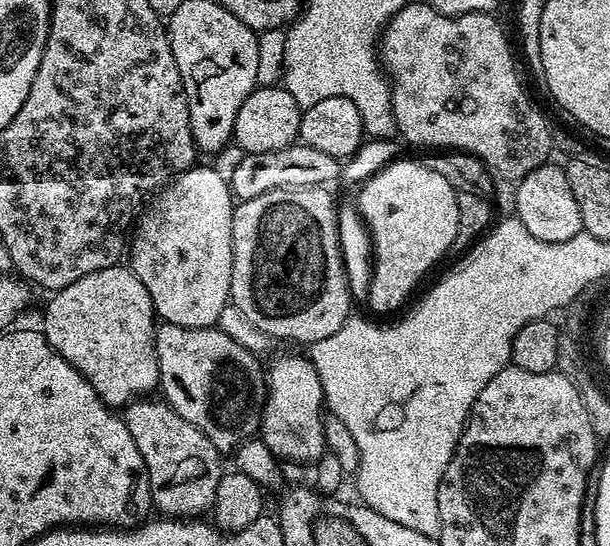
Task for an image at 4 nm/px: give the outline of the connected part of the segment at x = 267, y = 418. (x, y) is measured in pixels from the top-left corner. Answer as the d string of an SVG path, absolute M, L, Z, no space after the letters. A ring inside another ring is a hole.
M304 354L281 355L273 364L267 367L267 394L265 396L265 411L261 415L261 430L259 438L261 442L271 449L271 453L278 460L289 463L316 464L325 450L325 394L323 385L319 381L319 373L313 368L313 363Z

